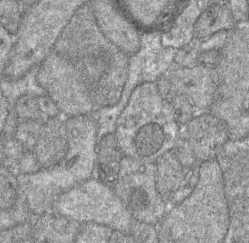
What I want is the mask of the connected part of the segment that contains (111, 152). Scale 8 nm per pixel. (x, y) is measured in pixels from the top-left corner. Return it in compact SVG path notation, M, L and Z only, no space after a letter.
M108 134L97 144L95 176L104 184L113 187L117 181L120 160L123 157L114 134Z

